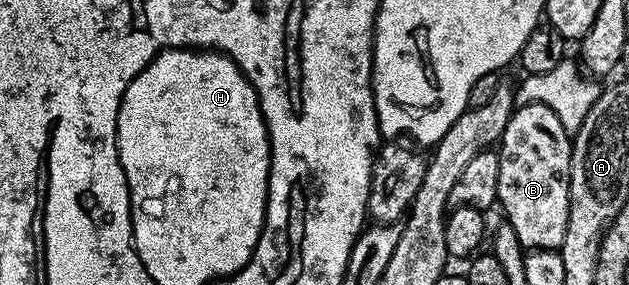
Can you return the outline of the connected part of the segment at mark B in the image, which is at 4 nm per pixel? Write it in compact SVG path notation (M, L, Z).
M541 102L517 105L506 124L506 132L502 132L500 137L498 153L498 206L504 209L503 217L529 251L559 251L568 223L568 177L572 163L572 138L566 128L562 128L562 120L558 120L558 116L554 116L554 112Z

